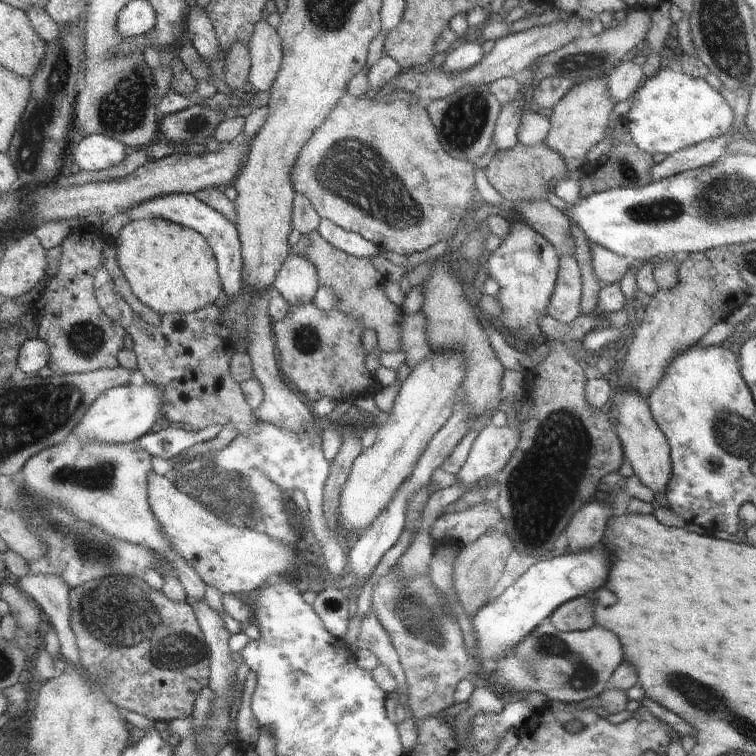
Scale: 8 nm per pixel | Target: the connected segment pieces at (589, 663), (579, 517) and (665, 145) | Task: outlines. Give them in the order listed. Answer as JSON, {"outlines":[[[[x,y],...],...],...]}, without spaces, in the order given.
{"outlines":[[[[549,619],[541,622],[525,639],[521,640],[507,655],[497,660],[493,684],[498,684],[506,690],[521,692],[524,698],[530,692],[542,692],[549,701],[562,701],[563,703],[577,703],[583,700],[596,699],[596,697],[610,687],[613,672],[623,663],[623,648],[619,638],[608,629],[596,625],[583,631],[559,631]]],[[[594,497],[594,500],[577,510],[569,522],[565,530],[568,536],[566,551],[579,553],[594,549],[596,544],[603,540],[610,518],[612,518],[612,509],[609,512],[608,508],[599,504]]],[[[668,66],[650,78],[644,79],[638,87],[638,90],[633,94],[630,110],[626,114],[625,125],[630,128],[632,140],[641,151],[650,152],[653,155],[658,152],[669,155],[697,142],[730,132],[734,116],[730,103],[731,101],[725,99],[722,93],[712,87],[705,78],[690,76],[678,66]]]]}

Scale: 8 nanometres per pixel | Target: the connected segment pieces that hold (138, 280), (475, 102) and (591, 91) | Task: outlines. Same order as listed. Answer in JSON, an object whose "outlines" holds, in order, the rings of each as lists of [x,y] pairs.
{"outlines":[[[[159,219],[130,221],[116,240],[117,257],[131,291],[158,314],[188,314],[223,298],[217,262],[208,241],[195,230]]],[[[464,85],[451,95],[426,103],[425,109],[436,129],[437,139],[450,156],[474,162],[482,159],[492,143],[491,136],[502,105],[486,85]]],[[[608,73],[600,77],[579,80],[552,108],[551,129],[545,142],[566,161],[567,170],[578,170],[585,162],[587,152],[607,136],[611,112],[617,102],[609,93]]]]}

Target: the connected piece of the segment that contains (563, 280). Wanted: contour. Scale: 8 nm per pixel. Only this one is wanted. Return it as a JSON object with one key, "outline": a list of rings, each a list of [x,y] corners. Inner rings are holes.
{"outline":[[[574,254],[560,256],[559,263],[555,287],[545,312],[558,322],[568,324],[580,315],[582,277]]]}

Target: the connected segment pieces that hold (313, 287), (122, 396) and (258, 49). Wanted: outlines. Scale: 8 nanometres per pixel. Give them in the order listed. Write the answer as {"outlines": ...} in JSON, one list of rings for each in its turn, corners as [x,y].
{"outlines":[[[[302,253],[290,254],[272,283],[272,290],[282,295],[290,307],[312,303],[318,287],[317,271]]],[[[128,384],[124,387],[110,389],[86,411],[81,422],[73,428],[73,434],[82,441],[94,441],[95,443],[133,443],[142,435],[150,432],[150,428],[160,413],[161,400],[161,391],[153,385],[146,384],[145,387],[137,387]]],[[[260,20],[255,24],[249,40],[249,89],[268,92],[280,70],[283,59],[282,41],[277,29],[268,21]]]]}

